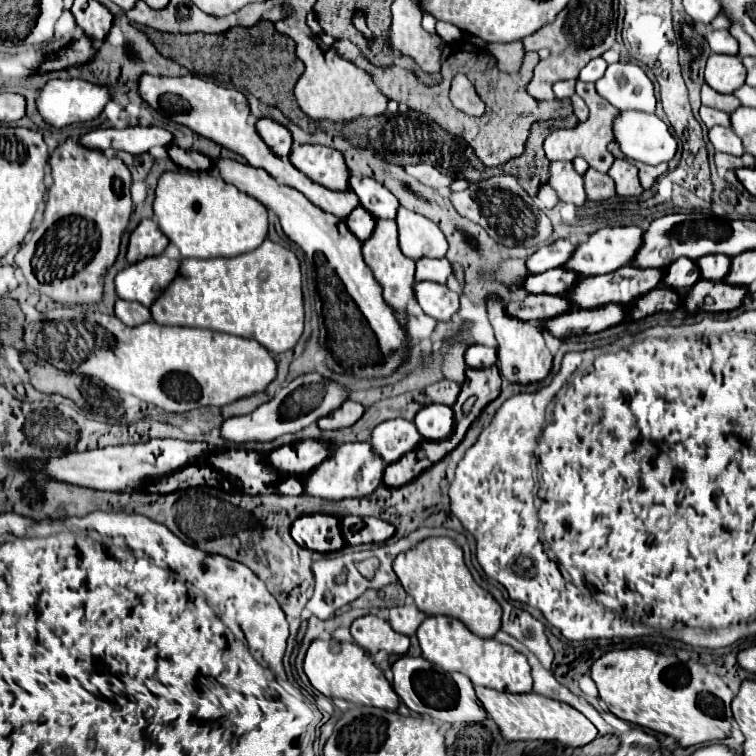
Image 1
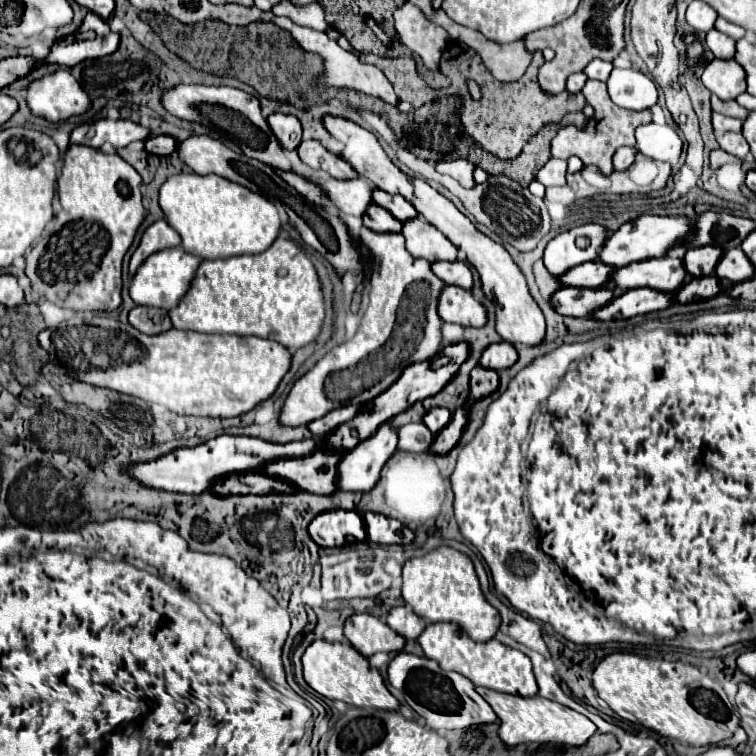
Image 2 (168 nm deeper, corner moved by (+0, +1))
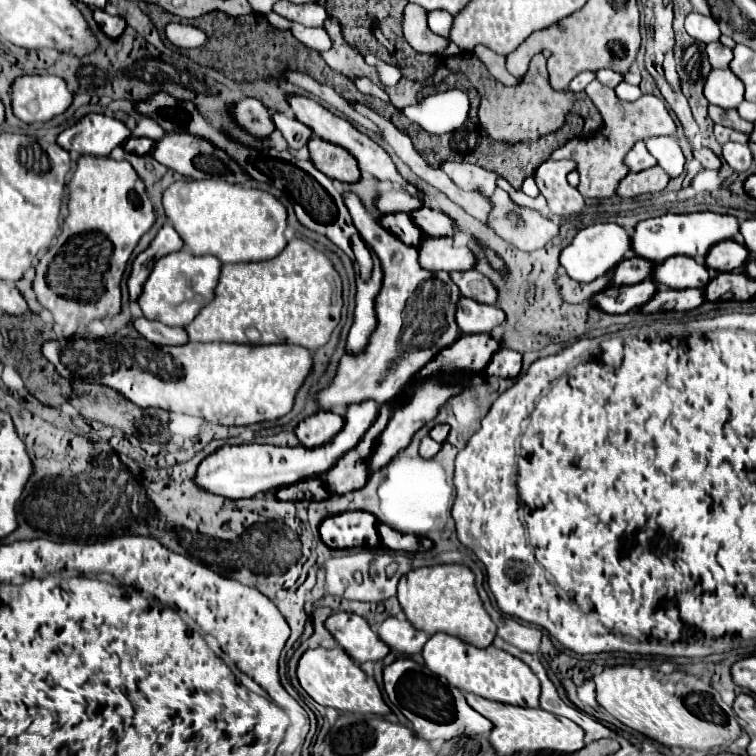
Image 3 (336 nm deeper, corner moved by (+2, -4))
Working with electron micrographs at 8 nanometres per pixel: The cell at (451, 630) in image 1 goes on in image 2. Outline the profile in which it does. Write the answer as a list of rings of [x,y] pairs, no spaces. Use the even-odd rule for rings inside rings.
[[[438,622],[430,624],[418,638],[426,658],[436,660],[442,670],[454,670],[466,676],[474,686],[484,686],[496,692],[516,694],[516,696],[536,696],[538,686],[532,672],[532,662],[520,650],[500,644],[498,640],[488,642],[474,642],[458,624],[452,622]]]

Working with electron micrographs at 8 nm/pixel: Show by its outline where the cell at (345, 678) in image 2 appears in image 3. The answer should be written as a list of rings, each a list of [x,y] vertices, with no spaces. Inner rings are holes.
[[[342,647],[308,649],[298,661],[298,681],[304,687],[304,691],[324,707],[334,707],[342,713],[390,713],[390,707],[384,703],[374,677],[366,675]]]

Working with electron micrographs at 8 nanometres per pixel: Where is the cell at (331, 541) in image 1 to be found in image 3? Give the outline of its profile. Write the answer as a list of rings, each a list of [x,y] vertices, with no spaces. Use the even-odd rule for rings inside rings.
[[[348,511],[332,515],[322,521],[320,537],[330,549],[350,549],[350,547],[378,547],[378,529],[374,527],[374,515],[366,511]]]

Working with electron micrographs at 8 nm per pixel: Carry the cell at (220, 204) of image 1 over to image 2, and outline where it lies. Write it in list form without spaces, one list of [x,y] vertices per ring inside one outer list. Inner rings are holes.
[[[170,176],[160,188],[160,208],[168,224],[180,234],[182,248],[188,254],[212,260],[264,252],[276,240],[282,224],[278,208],[268,198],[220,176]]]

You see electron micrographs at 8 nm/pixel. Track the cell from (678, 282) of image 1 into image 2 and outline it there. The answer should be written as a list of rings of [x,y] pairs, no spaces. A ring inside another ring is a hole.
[[[692,246],[686,250],[684,264],[690,276],[702,278],[714,274],[716,262],[720,262],[724,250],[718,246]]]

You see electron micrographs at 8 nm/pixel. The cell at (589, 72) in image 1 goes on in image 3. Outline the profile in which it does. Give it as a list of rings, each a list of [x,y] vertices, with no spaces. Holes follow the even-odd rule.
[[[600,69],[596,71],[596,79],[602,83],[602,85],[608,85],[608,87],[616,87],[620,81],[622,81],[622,75],[612,71],[612,69]]]

